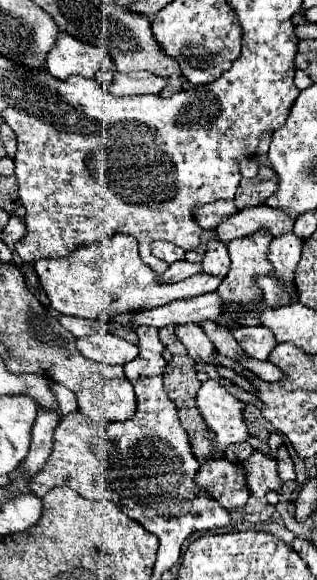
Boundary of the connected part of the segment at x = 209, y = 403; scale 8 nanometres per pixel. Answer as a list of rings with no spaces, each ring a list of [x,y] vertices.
[[[208,380],[196,394],[196,406],[208,428],[216,436],[216,448],[226,450],[230,444],[246,442],[248,428],[244,422],[244,402],[230,394],[220,380]]]

